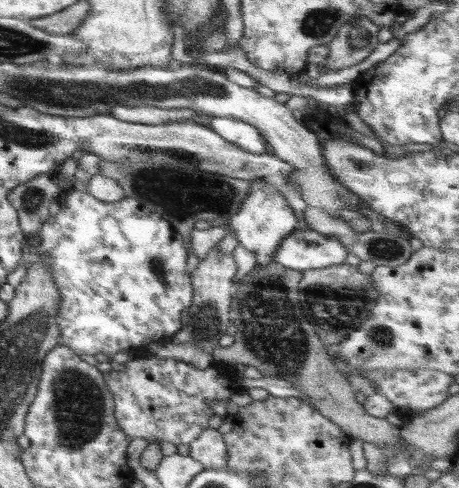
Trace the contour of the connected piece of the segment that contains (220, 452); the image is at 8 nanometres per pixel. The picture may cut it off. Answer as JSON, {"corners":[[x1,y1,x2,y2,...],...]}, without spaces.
{"corners":[[209,427,189,445,189,456,200,462,205,469,216,469,227,466,228,452,223,435,218,430]]}

